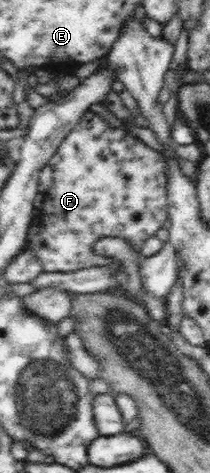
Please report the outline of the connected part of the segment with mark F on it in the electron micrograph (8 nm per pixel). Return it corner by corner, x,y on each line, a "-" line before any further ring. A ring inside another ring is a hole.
91,111
85,113
76,128
60,142
56,154
49,160
49,165
53,169
54,182
44,193
43,203
37,211
40,230
37,234
30,233
27,236
27,244
42,263
43,272
68,272
94,266
122,265
120,259
103,257
96,252
98,238
119,236
140,253
140,244
150,236
156,236
156,232
169,218
166,158
128,131
111,127
98,114

